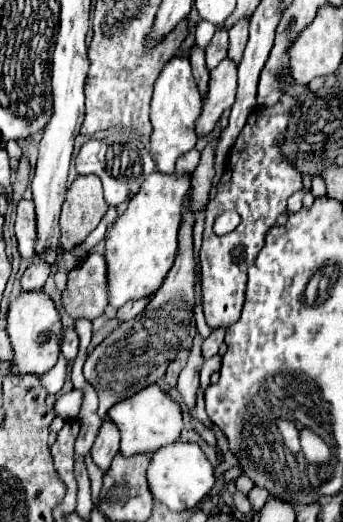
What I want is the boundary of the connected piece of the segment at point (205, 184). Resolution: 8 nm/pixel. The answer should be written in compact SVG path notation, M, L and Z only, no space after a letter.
M213 139L205 151L201 153L201 161L199 167L195 169L193 179L193 195L191 195L191 203L193 203L193 213L197 215L199 209L207 203L209 199L209 189L211 189L211 181L215 177L215 169L213 169L213 151L215 151L217 139Z

